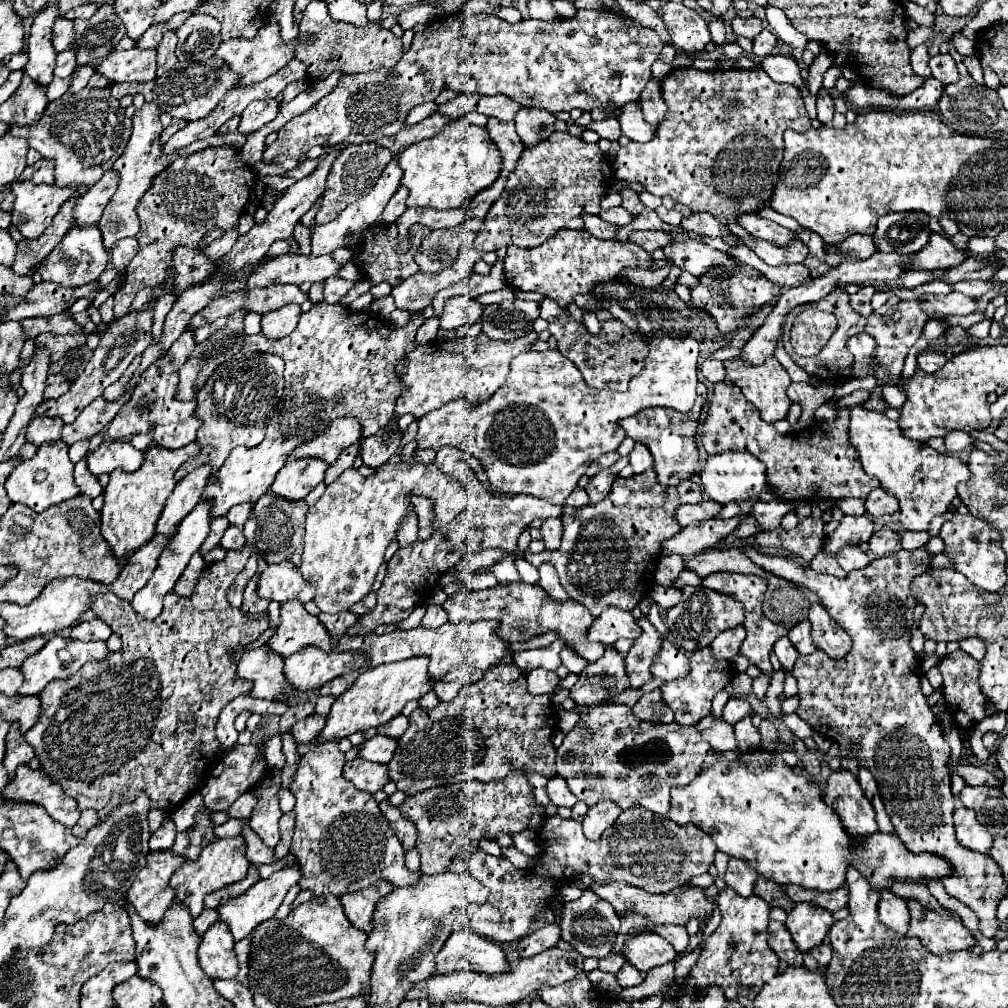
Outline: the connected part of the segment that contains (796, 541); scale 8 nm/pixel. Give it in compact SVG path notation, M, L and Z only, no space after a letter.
M811 516L803 518L793 530L781 530L779 538L785 550L789 550L793 556L799 556L803 562L809 564L821 550L821 542L825 540L823 522Z

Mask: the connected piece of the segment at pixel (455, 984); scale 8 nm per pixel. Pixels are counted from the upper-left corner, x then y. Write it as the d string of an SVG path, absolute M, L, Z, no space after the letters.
M559 948L545 950L533 958L519 958L511 962L513 974L501 974L501 978L485 978L485 974L473 974L473 972L457 972L457 974L439 974L435 978L429 978L417 986L425 986L423 992L431 1004L445 1002L445 1000L475 1000L489 1006L513 1006L521 1002L525 996L535 992L541 986L559 986L561 982L573 980L579 972L583 972L583 956L579 952L565 952Z

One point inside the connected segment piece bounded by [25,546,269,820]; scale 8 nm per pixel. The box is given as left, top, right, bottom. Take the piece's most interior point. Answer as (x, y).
(142, 719)

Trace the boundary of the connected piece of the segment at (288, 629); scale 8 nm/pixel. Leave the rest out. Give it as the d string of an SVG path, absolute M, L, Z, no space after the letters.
M289 600L281 604L281 624L269 646L281 654L289 656L305 646L319 646L323 652L331 650L331 636L317 616L311 616L301 602Z

